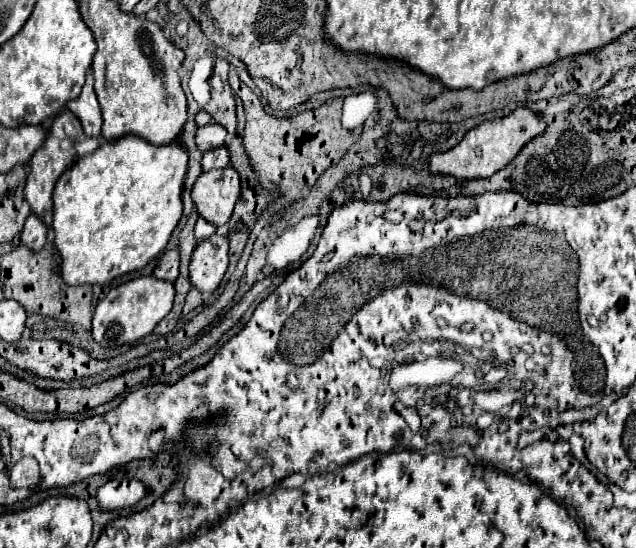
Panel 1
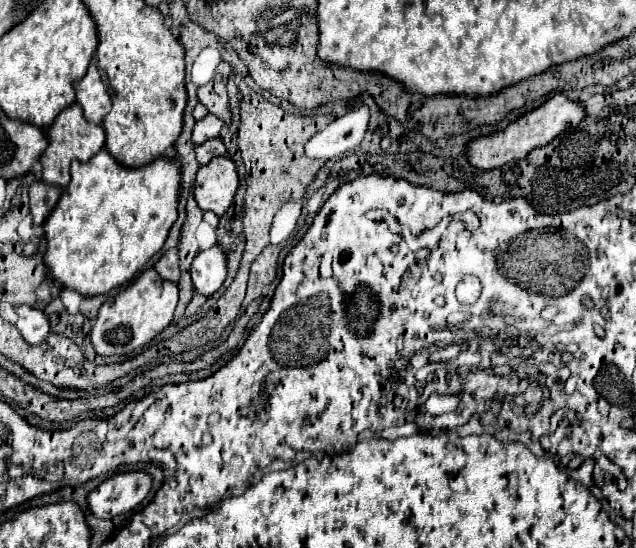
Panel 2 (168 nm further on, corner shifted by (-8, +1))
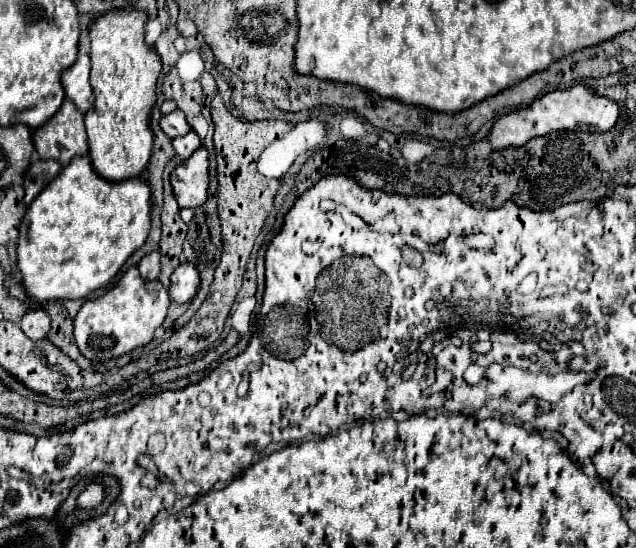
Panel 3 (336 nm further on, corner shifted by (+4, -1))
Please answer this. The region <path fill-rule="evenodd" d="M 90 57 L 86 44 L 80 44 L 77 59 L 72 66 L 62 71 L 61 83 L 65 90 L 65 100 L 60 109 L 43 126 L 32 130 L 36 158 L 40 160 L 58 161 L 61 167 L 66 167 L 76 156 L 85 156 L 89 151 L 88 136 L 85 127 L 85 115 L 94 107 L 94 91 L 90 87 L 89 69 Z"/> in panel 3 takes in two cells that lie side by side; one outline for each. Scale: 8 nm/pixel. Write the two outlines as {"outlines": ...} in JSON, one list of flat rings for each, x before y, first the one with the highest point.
{"outlines":[[[80,44,77,59,72,66,62,71,61,83,68,98,82,114,94,107,94,91,90,87,90,57,86,44]],[[65,98,60,109,43,126,32,130,36,158,58,161,66,167,76,156,89,151,85,114]]]}

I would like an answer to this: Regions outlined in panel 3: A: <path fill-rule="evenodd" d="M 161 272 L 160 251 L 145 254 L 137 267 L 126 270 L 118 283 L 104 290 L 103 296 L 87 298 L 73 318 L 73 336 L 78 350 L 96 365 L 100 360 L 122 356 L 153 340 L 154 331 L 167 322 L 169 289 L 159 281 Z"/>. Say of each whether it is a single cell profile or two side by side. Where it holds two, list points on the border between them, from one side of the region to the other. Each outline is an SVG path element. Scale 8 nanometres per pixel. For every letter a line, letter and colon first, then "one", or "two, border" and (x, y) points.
A: two, border (137, 266), (137, 270), (144, 279), (158, 281)

